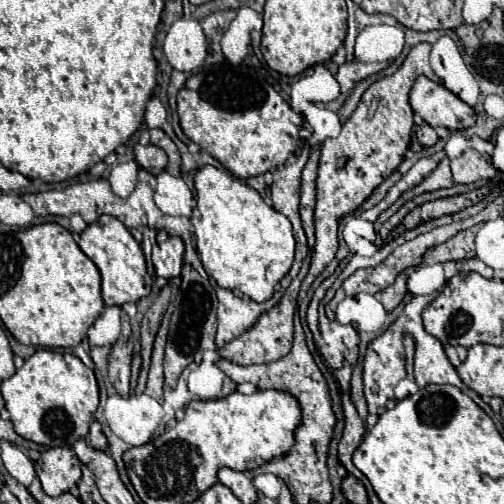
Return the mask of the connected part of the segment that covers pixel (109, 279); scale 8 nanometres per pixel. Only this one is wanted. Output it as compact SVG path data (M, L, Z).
M101 216L81 232L79 248L95 262L101 272L101 292L107 306L121 306L125 302L137 302L151 292L151 276L147 274L145 256L139 242L131 232L113 216Z

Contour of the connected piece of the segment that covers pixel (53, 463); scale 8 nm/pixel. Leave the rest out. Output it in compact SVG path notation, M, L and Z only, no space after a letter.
M49 448L43 452L39 480L47 496L69 492L81 478L81 462L71 448Z

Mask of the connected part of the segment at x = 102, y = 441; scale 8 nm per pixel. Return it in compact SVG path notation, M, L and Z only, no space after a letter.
M95 420L91 424L91 430L89 430L89 444L95 448L95 450L107 450L107 438L101 430L101 424Z

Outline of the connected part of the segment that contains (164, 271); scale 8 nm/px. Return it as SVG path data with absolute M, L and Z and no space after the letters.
M169 236L165 242L153 246L153 266L155 274L171 280L181 274L183 266L183 240Z

